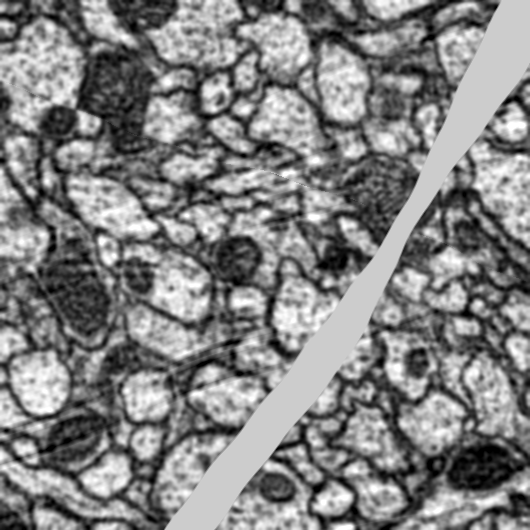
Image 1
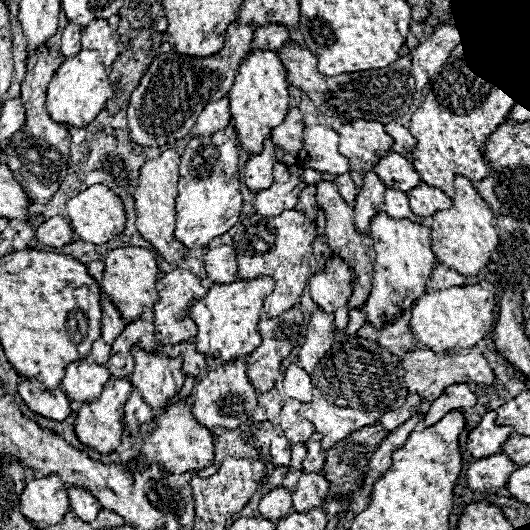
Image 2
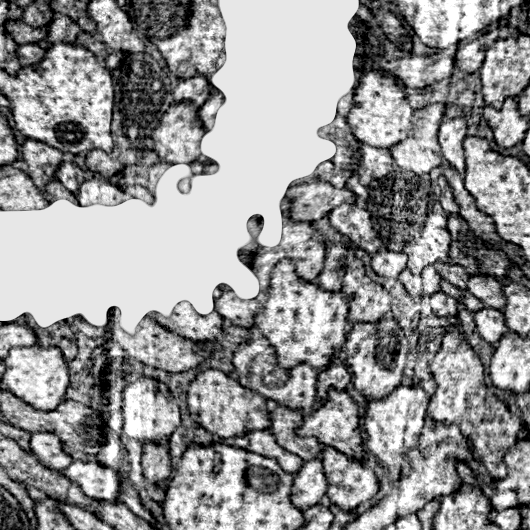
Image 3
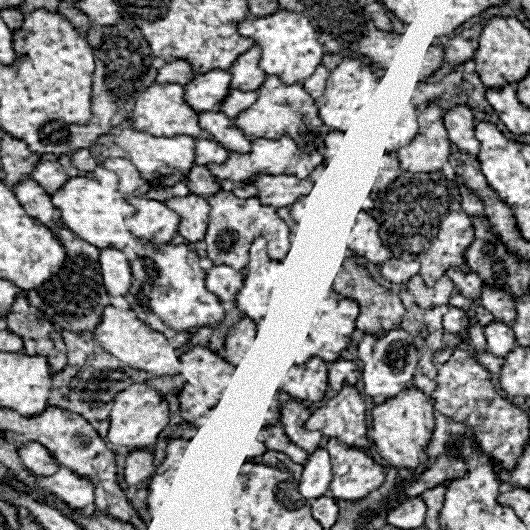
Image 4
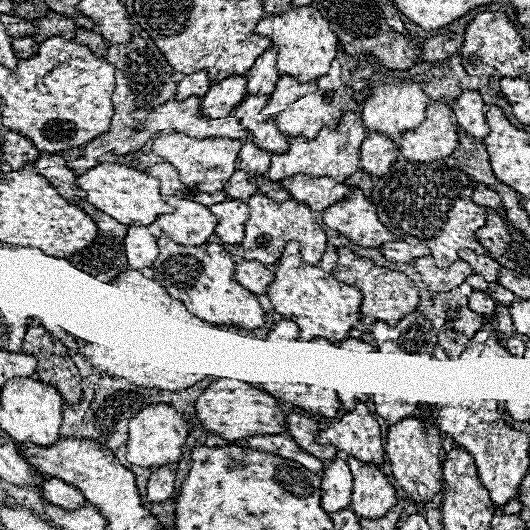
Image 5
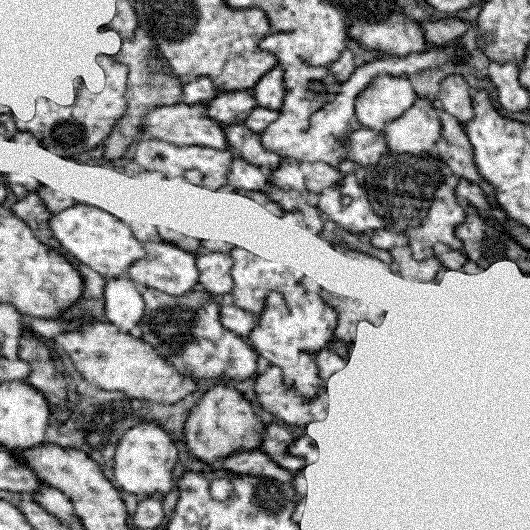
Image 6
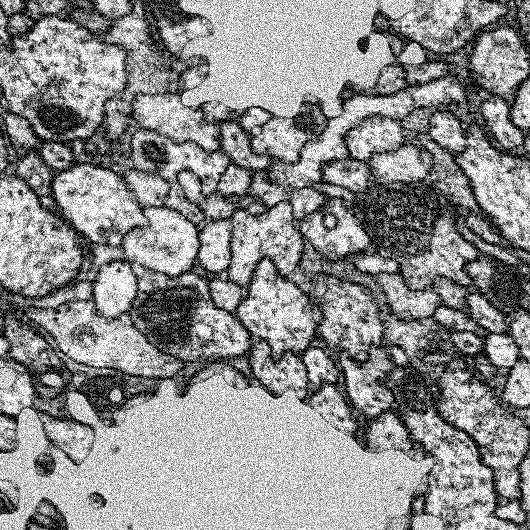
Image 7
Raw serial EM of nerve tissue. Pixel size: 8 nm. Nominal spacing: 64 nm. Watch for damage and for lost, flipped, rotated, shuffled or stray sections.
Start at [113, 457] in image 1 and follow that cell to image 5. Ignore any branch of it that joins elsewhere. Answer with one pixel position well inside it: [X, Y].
[86, 521]

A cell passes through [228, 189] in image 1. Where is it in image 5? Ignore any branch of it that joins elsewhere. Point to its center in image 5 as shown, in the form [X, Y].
[335, 152]

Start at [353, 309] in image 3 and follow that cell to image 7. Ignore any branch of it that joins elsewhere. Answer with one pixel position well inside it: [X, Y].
[351, 324]

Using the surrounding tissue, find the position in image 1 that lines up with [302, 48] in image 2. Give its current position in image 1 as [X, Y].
[66, 145]

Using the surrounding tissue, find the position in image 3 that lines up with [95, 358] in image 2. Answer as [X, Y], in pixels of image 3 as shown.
[294, 471]

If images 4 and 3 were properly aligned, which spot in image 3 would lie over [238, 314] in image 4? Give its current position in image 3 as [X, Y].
[251, 336]

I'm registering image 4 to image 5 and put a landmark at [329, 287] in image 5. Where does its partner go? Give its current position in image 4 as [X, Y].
[331, 305]

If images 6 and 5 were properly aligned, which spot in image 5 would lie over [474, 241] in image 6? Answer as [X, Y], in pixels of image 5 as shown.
[500, 246]

